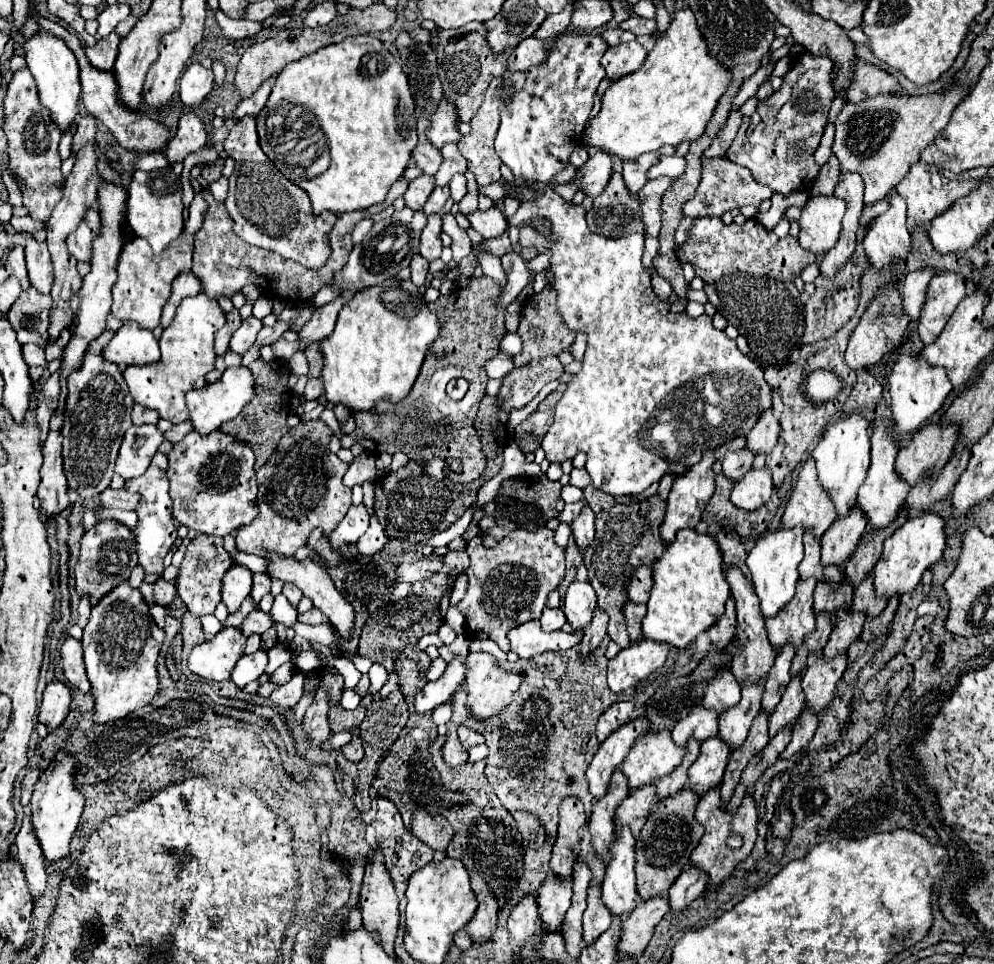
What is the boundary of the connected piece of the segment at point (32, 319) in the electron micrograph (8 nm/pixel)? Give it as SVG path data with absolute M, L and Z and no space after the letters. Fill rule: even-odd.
M29 288L19 294L7 318L17 330L17 338L21 344L33 342L37 346L45 346L51 302L51 296L39 294L35 288Z

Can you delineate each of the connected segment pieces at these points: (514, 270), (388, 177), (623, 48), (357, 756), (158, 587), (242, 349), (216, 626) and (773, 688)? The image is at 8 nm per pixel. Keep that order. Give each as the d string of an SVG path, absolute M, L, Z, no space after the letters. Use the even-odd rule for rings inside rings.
M519 252L505 254L501 258L501 264L507 274L507 286L505 286L503 298L499 298L499 304L501 304L501 308L505 308L531 282L531 270L529 270L529 262Z
M365 34L349 36L339 44L325 46L315 54L287 64L279 74L265 108L257 114L257 132L263 152L275 162L281 174L309 194L315 214L321 214L323 210L345 214L365 210L385 200L391 184L403 176L411 150L417 144L415 122L413 96L401 64L379 38ZM323 150L329 152L331 164L323 174L313 176L309 174L309 168L317 162L319 152ZM303 152L317 154L313 154L313 160L307 160Z
M633 40L627 44L609 46L605 56L601 58L601 66L605 68L607 78L615 82L621 76L637 72L637 68L641 68L641 64L645 62L645 56L645 48L637 40Z
M355 736L349 744L345 744L343 746L343 752L347 754L347 758L351 760L351 762L359 762L361 758L363 758L363 746L361 746L361 738L359 736Z
M159 578L155 582L155 602L157 604L171 604L175 600L177 592L175 592L175 584L167 582L165 578Z
M253 315L249 316L247 320L243 320L241 328L239 328L239 330L233 334L233 338L231 338L229 350L235 352L237 356L243 356L243 354L251 348L251 344L255 342L261 328L263 328L262 321Z
M213 614L203 616L203 618L201 618L201 624L203 624L205 634L209 634L209 636L215 636L217 632L221 632L221 630L223 630L223 622L221 622L221 620L217 620Z
M785 646L777 658L775 664L767 676L765 682L765 692L763 692L763 704L761 704L761 712L771 714L775 710L775 704L781 700L783 696L783 688L789 684L791 676L789 676L789 668L791 668L791 660L795 656L795 648L793 646Z

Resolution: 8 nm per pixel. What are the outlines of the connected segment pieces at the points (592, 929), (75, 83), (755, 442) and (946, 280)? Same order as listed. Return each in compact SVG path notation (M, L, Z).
M591 886L587 896L587 910L583 914L583 942L593 944L603 932L609 930L613 916L607 912L605 904L601 904L601 888Z
M39 30L39 34L35 34L31 40L25 42L25 60L37 82L41 104L51 112L51 118L57 124L57 128L61 132L67 132L79 114L77 102L79 102L81 82L75 54L63 44L63 40Z
M765 410L765 414L761 414L759 422L755 424L755 428L747 434L747 446L745 448L755 456L757 454L769 454L779 440L779 432L781 432L781 428L779 428L779 422L775 420L773 412Z
M951 272L933 276L927 286L927 302L919 320L919 336L923 344L933 344L943 332L947 320L959 302L967 296L965 282Z

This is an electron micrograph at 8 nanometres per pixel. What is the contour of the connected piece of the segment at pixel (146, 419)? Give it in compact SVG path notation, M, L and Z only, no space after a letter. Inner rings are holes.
M141 404L133 406L133 424L157 424L159 422L159 414L151 408L145 408Z

